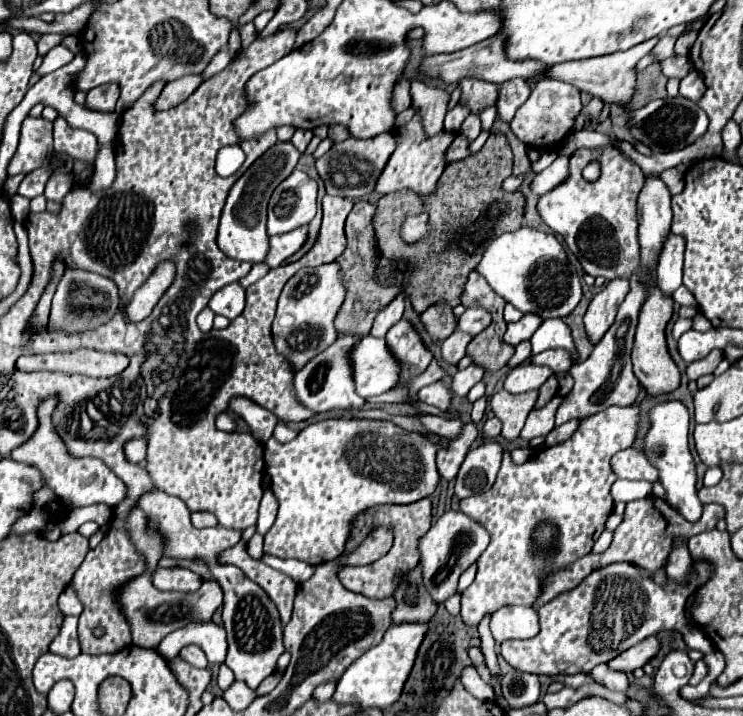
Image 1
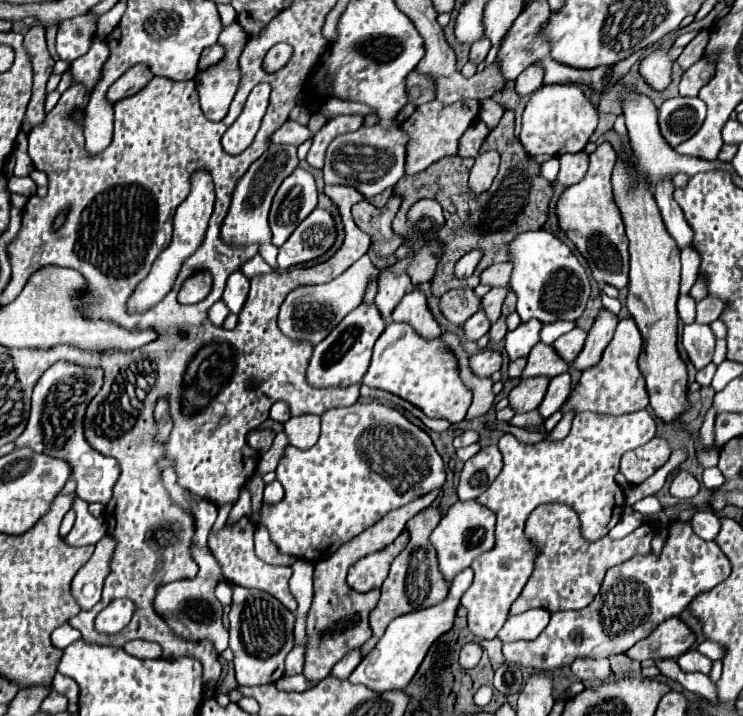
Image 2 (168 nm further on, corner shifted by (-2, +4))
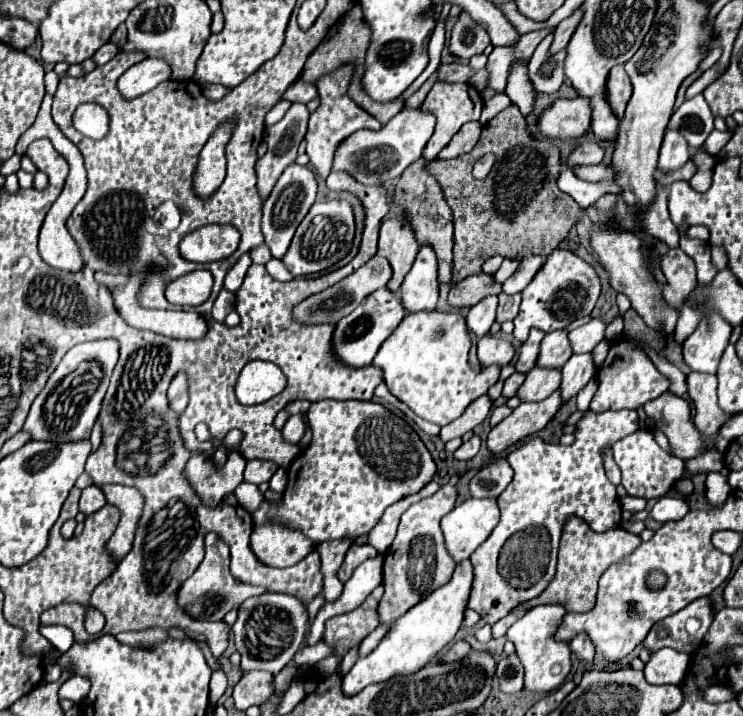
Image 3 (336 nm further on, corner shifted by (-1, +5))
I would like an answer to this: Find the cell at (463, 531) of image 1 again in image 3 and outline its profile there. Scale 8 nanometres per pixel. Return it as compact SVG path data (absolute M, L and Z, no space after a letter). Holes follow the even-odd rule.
M468 498L442 518L442 532L450 556L460 562L490 536L498 524L496 498Z

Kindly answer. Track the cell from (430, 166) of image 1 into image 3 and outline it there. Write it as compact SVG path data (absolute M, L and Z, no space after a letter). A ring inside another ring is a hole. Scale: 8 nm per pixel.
M436 82L432 86L432 90L428 92L422 108L432 112L434 116L438 116L436 120L436 130L434 130L434 136L430 138L430 142L426 144L424 148L424 158L428 160L434 160L438 156L438 152L442 148L448 146L448 142L452 140L452 136L460 130L462 124L466 122L472 122L472 120L478 120L480 118L480 112L482 112L482 106L484 106L484 100L480 96L480 92L476 92L476 88L468 88L468 84L458 84L458 82Z

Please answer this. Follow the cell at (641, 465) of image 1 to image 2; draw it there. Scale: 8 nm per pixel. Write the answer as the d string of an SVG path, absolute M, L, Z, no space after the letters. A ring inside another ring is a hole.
M653 437L653 441L627 451L621 457L621 473L631 485L643 483L647 477L651 477L659 467L663 467L669 459L671 451L665 439Z

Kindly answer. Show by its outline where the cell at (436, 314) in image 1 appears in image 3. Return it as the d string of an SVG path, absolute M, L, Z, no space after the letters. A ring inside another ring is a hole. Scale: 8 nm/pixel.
M478 272L474 276L468 276L466 280L454 284L450 290L448 302L456 308L470 308L490 294L500 294L500 290L502 290L502 284L498 284L492 274Z

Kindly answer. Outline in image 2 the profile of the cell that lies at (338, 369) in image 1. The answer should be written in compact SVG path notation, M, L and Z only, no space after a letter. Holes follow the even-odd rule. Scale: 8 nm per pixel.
M359 305L357 309L353 309L315 349L313 349L313 357L309 361L307 367L307 383L311 387L351 387L361 383L367 367L369 367L369 359L371 359L371 349L377 341L377 337L383 333L385 329L385 321L381 319L381 315L377 313L375 305Z

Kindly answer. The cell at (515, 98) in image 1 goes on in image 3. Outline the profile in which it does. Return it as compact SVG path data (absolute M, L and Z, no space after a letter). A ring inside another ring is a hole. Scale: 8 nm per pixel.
M576 8L576 10L572 12L572 16L568 16L566 20L562 20L562 22L556 26L554 42L552 42L552 46L550 46L550 52L558 52L558 50L562 50L562 48L568 46L568 42L570 42L574 30L578 28L580 20L582 20L582 8Z

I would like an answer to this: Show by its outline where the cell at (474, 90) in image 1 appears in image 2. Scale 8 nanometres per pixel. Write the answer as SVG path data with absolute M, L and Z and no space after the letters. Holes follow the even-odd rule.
M483 37L481 41L477 41L477 43L473 43L473 45L471 45L469 61L473 61L473 63L481 65L481 63L485 61L485 57L487 57L489 49L491 49L491 43L489 43L489 39L487 39L487 37Z

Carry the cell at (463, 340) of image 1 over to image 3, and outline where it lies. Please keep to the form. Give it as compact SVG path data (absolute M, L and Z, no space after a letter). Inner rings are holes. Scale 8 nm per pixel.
M486 296L478 304L474 304L466 316L468 328L478 336L486 336L490 332L490 326L496 320L496 306L498 306L498 296Z

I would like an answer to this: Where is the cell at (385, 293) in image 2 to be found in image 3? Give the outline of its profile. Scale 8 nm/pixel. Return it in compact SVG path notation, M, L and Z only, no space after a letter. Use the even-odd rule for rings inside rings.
M400 212L394 218L382 222L378 254L384 256L392 264L394 274L392 274L392 280L388 282L388 288L392 292L400 290L404 276L410 272L410 268L414 264L418 248L420 248L420 244L406 218L406 212Z

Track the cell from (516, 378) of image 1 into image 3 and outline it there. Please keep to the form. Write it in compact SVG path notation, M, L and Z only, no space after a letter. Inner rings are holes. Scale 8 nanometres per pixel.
M556 330L556 332L544 336L542 346L540 346L538 366L562 368L572 354L574 352L572 352L572 346L568 340L568 330Z

